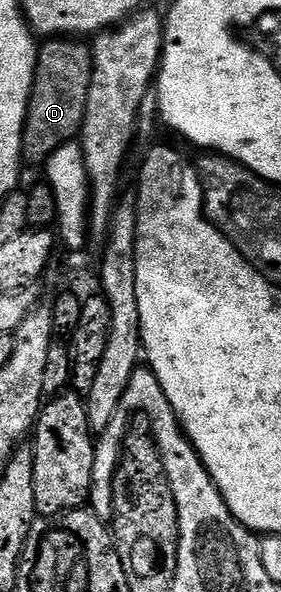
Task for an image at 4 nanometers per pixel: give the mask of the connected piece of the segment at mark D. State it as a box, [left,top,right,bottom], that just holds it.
[21,37,93,166]

